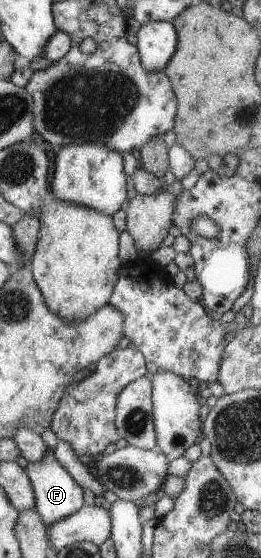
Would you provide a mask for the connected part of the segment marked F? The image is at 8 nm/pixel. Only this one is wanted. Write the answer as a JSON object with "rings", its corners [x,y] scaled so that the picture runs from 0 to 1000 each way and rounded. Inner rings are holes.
{"rings":[[[180,801],[169,819],[153,826],[107,828],[92,841],[126,876],[134,905],[126,912],[157,927],[172,944],[253,928],[257,923],[287,921],[318,907],[310,873],[230,833],[230,828],[207,819],[199,805]]]}

